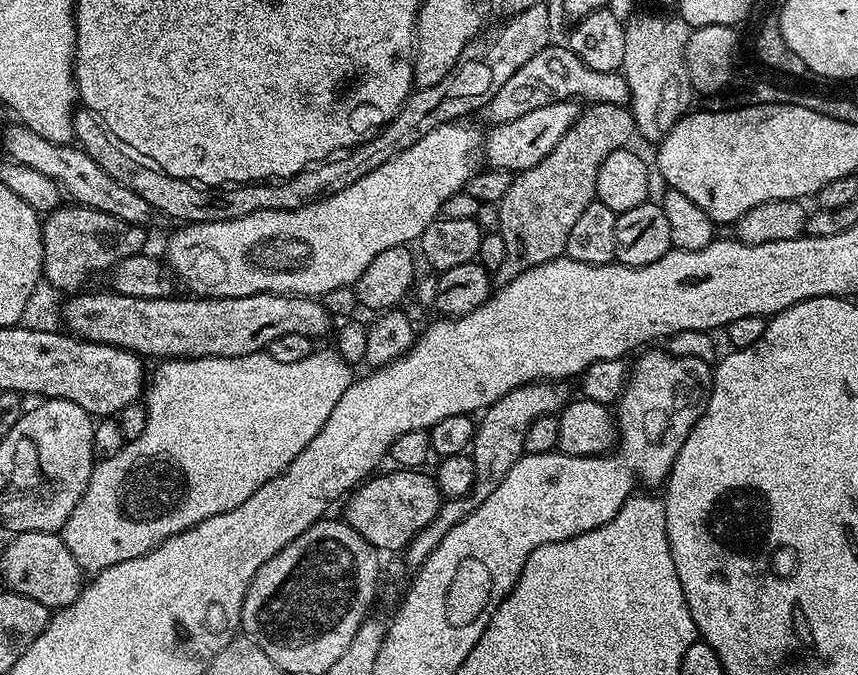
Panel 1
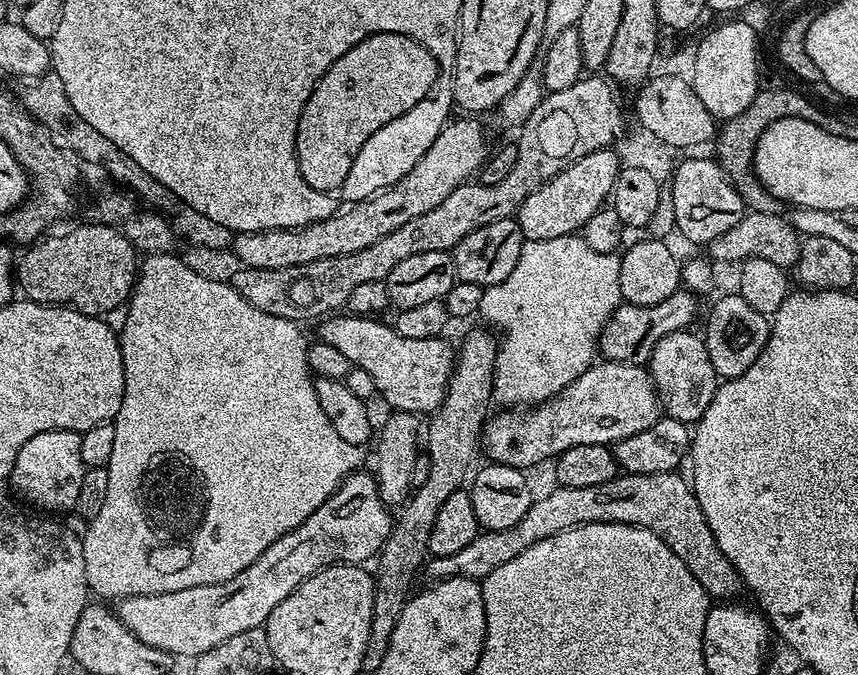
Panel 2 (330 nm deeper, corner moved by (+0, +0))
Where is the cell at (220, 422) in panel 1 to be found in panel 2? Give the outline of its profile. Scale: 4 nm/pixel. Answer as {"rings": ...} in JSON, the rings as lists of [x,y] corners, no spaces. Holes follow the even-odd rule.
{"rings":[[[158,252],[143,257],[142,263],[138,268],[136,287],[133,288],[132,295],[128,297],[126,307],[128,313],[126,314],[125,324],[118,333],[120,337],[120,349],[122,350],[122,366],[124,367],[124,397],[122,398],[122,406],[118,410],[114,421],[116,425],[116,429],[114,430],[114,450],[110,454],[110,462],[107,466],[108,485],[106,486],[106,502],[102,505],[102,510],[98,510],[96,517],[87,525],[88,529],[82,532],[88,587],[95,595],[97,592],[100,596],[123,598],[125,596],[149,596],[150,594],[158,594],[159,592],[177,592],[178,590],[186,590],[190,586],[206,586],[207,584],[226,582],[230,578],[234,578],[234,574],[242,574],[242,570],[246,570],[246,566],[253,564],[267,548],[274,542],[278,542],[278,538],[282,538],[282,534],[286,534],[290,530],[294,530],[302,522],[306,522],[306,518],[310,518],[310,514],[314,514],[314,510],[318,510],[318,506],[322,506],[322,502],[326,502],[331,498],[332,493],[340,487],[341,482],[361,467],[361,449],[357,445],[346,442],[346,438],[340,437],[338,430],[334,430],[330,418],[326,418],[326,414],[318,402],[316,386],[313,377],[310,375],[308,366],[308,346],[310,340],[309,337],[304,337],[304,332],[300,329],[303,327],[297,321],[278,318],[274,314],[266,314],[266,310],[258,310],[253,304],[246,302],[246,298],[242,298],[242,294],[238,294],[236,288],[232,287],[231,283],[210,281],[207,278],[202,278],[199,274],[194,274],[194,271],[190,270],[189,266],[186,266],[181,257],[172,252]]]}

